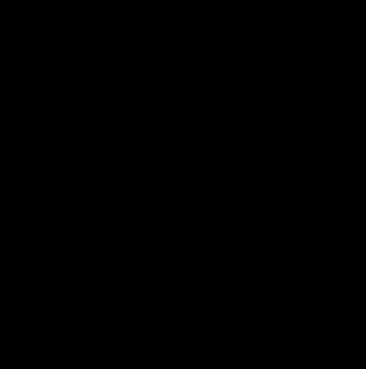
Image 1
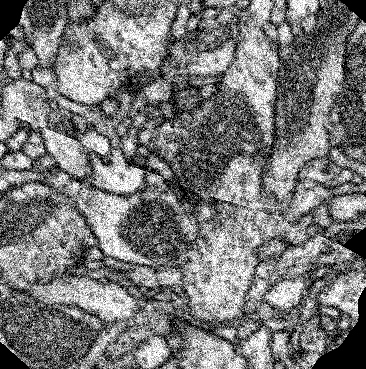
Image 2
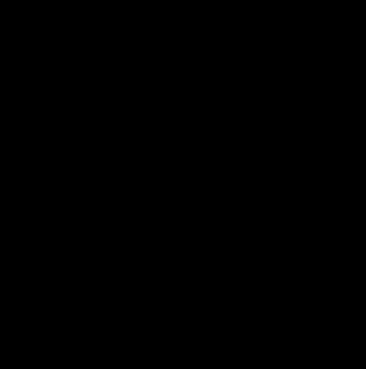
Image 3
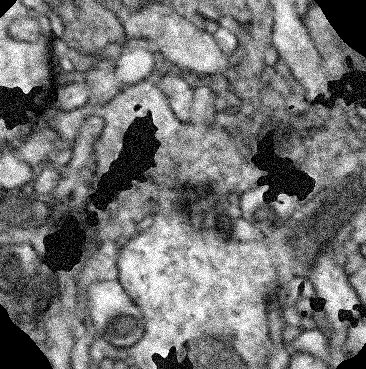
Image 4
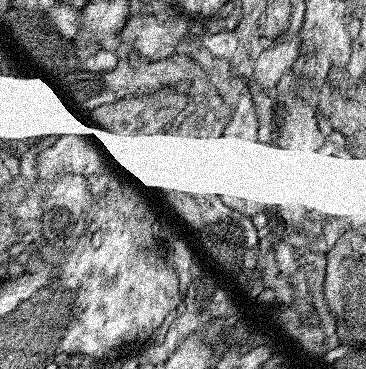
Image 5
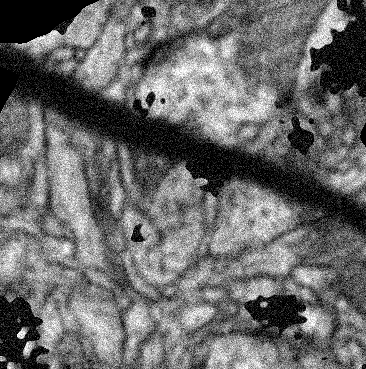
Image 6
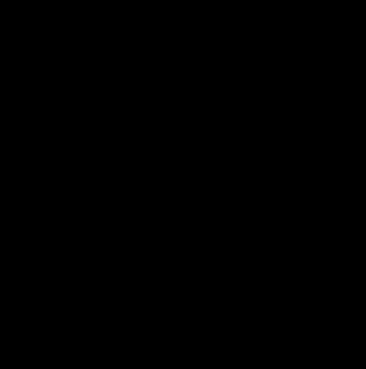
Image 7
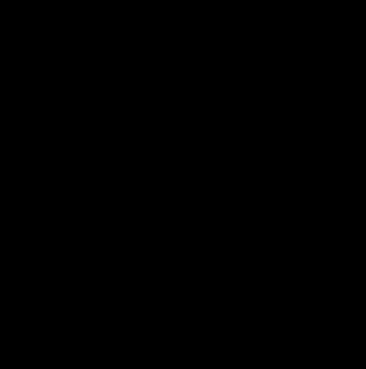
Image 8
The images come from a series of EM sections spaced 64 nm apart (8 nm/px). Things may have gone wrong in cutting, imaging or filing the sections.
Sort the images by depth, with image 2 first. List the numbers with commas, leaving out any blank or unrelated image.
2, 6, 5, 4

